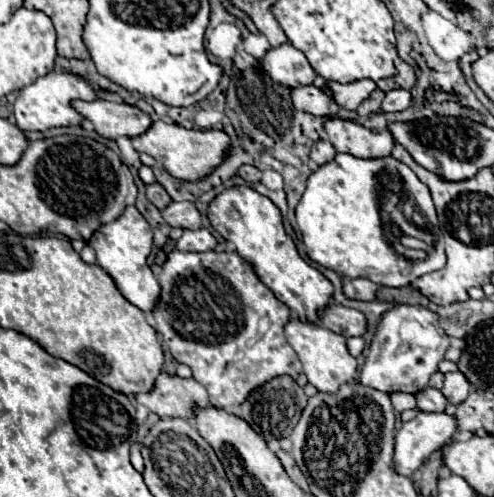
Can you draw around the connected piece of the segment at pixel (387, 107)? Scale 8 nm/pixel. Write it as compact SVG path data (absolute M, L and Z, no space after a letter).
M391 90L391 92L387 92L381 110L383 112L399 112L399 110L405 110L409 104L411 104L409 90Z

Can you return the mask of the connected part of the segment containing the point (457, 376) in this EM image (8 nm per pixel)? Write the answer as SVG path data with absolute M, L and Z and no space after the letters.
M451 372L445 374L445 386L443 386L443 396L451 402L451 404L461 404L467 394L469 394L471 384L467 382L467 378L461 372Z

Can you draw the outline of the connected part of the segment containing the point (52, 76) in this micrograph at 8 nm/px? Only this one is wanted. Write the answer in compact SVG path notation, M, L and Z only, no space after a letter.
M51 70L45 76L37 78L33 84L25 86L17 100L15 100L15 118L17 126L21 130L39 130L45 132L49 128L61 128L61 126L81 126L83 116L73 108L73 100L97 100L101 98L101 90L95 88L87 78L77 76L73 72L65 70Z

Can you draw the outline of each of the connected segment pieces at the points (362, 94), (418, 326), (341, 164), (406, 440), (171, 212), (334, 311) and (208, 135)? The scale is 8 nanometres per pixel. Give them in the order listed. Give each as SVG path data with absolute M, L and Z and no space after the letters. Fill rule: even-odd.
M317 76L313 84L317 88L327 86L333 92L335 102L339 102L339 106L343 106L345 110L357 110L357 106L377 88L377 84L373 80L357 80L357 82L349 82L349 84L339 84L333 80L325 80L323 76Z
M397 304L393 310L383 314L381 324L377 326L375 338L369 346L369 356L361 370L361 384L385 394L393 392L417 394L427 388L429 376L437 372L437 364L443 360L447 348L449 336L443 332L435 312L419 306ZM413 338L419 338L419 344L413 344Z
M338 153L335 160L319 166L307 180L307 188L297 204L297 224L307 246L307 254L313 262L331 268L347 278L371 278L375 284L401 288L411 284L415 278L439 270L445 262L443 247L435 247L423 260L405 260L385 242L383 224L379 214L379 176L391 172L399 176L407 192L415 198L419 210L429 218L437 220L435 206L427 186L415 176L415 172L395 158L363 160L351 154Z
M419 412L413 420L403 422L395 432L393 470L403 476L411 476L435 450L451 440L455 428L455 418L445 412Z
M171 202L163 210L163 218L167 220L169 226L187 228L187 230L201 228L201 214L193 202Z
M329 304L321 312L321 322L325 328L351 338L351 336L363 336L367 332L367 318L363 312L339 306L339 304Z
M155 120L147 134L131 138L131 142L137 152L153 156L171 176L185 182L207 178L227 158L231 148L231 140L223 130L187 130L179 124L165 124L161 120Z

